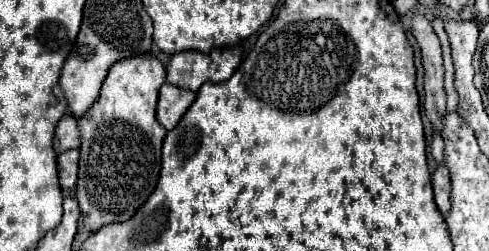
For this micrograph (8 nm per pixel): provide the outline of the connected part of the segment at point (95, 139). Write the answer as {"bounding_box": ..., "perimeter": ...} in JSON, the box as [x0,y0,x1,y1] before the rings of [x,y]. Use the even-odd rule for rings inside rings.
{"bounding_box":[75,55,167,233],"perimeter":[[[155,55],[121,59],[109,69],[97,103],[79,119],[83,143],[79,149],[81,159],[79,159],[79,179],[75,195],[83,211],[83,225],[91,233],[115,221],[129,221],[157,185],[161,169],[161,141],[165,139],[167,133],[167,129],[163,129],[155,119],[157,95],[163,83],[165,83],[165,67]]]}

